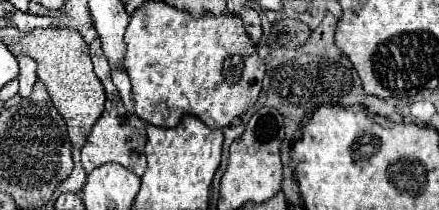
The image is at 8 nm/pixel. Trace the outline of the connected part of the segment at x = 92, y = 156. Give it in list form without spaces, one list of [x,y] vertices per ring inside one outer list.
[[[95,38],[89,44],[89,54],[95,66],[95,74],[99,76],[99,80],[105,86],[107,92],[107,104],[105,104],[105,112],[101,114],[101,118],[97,120],[97,124],[91,128],[85,146],[81,148],[81,164],[85,168],[85,172],[93,172],[95,168],[99,168],[101,164],[107,162],[117,162],[121,166],[125,166],[127,170],[135,172],[137,176],[143,176],[145,172],[145,122],[141,118],[137,118],[135,114],[129,114],[121,102],[119,90],[115,88],[115,84],[111,82],[111,68],[107,64],[107,58],[103,56],[99,38]]]

